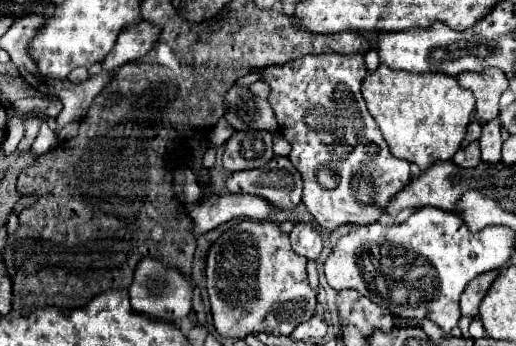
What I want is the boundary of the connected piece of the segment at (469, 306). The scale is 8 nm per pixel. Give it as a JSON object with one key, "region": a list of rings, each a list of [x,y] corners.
{"region":[[[488,271],[488,273],[472,279],[472,283],[468,283],[466,291],[462,293],[462,301],[460,301],[462,315],[474,315],[474,317],[478,315],[480,301],[486,295],[486,289],[490,287],[490,283],[496,279],[496,275],[498,275],[498,271]]]}

